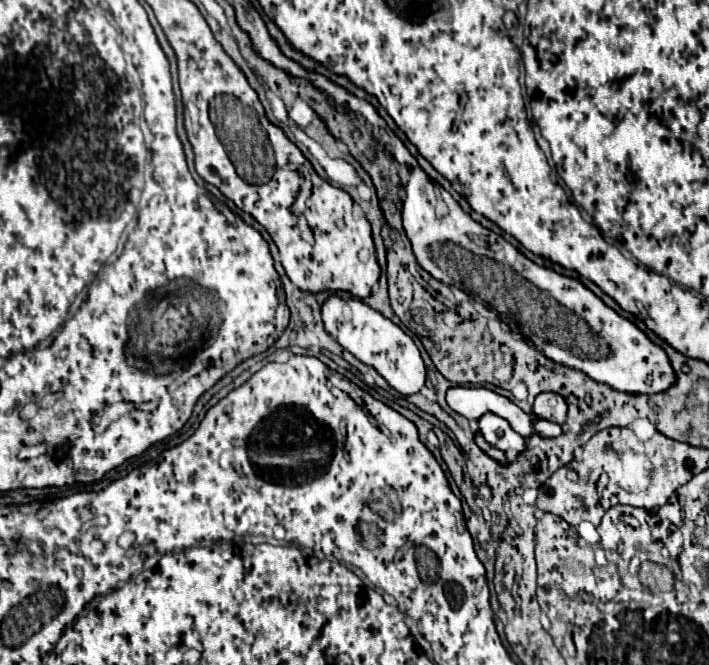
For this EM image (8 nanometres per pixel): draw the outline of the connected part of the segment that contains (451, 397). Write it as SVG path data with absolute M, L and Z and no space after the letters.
M450 387L446 391L446 403L460 415L464 415L470 421L480 419L484 413L492 411L500 417L504 417L512 429L516 433L520 433L522 437L530 437L532 435L532 421L530 417L516 407L510 399L484 389L484 387Z

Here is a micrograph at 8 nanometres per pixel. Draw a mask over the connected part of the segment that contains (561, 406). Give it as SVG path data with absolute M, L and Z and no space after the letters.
M543 392L534 399L532 413L536 419L548 419L562 425L567 419L568 405L564 398L554 392Z

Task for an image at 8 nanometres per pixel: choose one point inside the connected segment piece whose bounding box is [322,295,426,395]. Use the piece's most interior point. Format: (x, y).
(375, 340)

